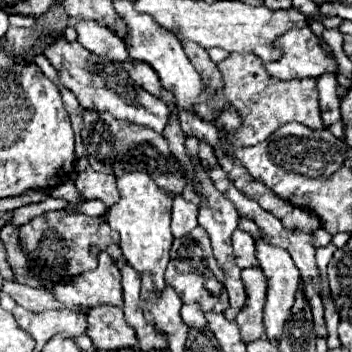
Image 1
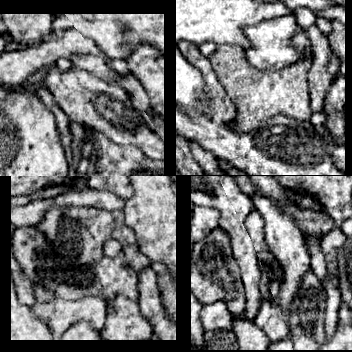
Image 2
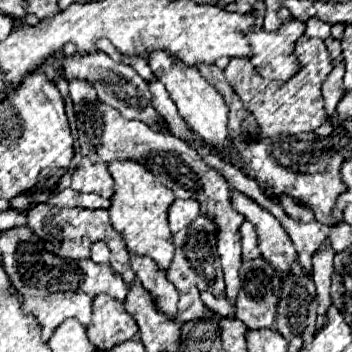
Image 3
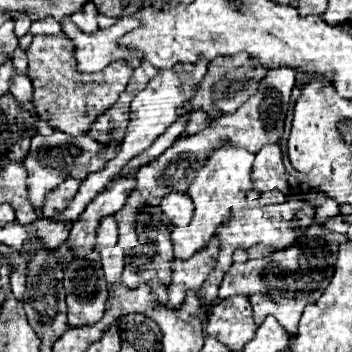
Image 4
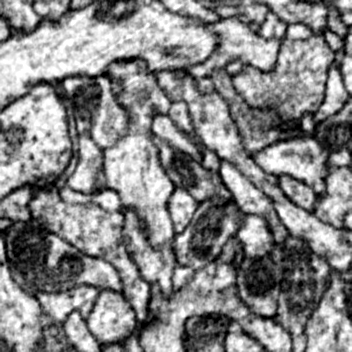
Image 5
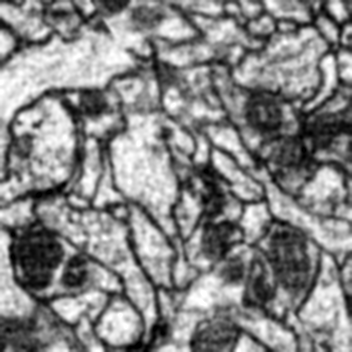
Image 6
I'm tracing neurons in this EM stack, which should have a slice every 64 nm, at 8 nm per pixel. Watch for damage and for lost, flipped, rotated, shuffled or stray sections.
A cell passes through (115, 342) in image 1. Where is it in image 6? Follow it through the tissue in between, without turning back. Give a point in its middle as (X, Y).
(120, 327)

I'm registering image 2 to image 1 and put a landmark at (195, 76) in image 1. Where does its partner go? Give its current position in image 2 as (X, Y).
(182, 65)

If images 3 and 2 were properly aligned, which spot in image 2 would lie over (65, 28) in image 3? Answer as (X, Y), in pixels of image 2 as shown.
(58, 51)

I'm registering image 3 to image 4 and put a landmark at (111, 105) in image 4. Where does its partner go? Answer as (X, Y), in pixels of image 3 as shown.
(248, 107)

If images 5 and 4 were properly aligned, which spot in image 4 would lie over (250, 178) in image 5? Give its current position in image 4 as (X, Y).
(109, 176)

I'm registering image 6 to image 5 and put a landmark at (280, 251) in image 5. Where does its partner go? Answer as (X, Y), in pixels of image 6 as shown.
(273, 242)

